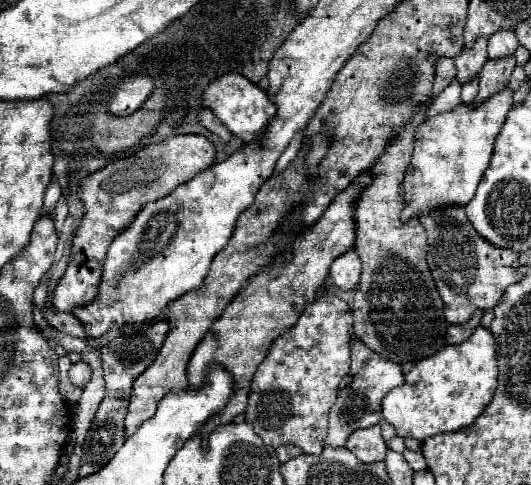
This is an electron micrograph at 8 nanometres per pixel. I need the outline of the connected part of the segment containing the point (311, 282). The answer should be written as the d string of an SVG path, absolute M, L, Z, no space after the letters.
M360 173L348 189L344 189L340 195L336 195L336 199L330 203L330 207L328 207L328 209L324 211L324 215L318 219L318 223L314 223L312 227L308 227L308 233L294 243L294 249L292 249L292 251L294 251L294 259L292 259L290 263L280 265L280 267L260 269L260 271L256 273L256 277L252 277L252 279L248 281L248 285L240 291L240 295L236 295L236 299L226 307L224 315L220 315L220 319L216 319L216 323L210 327L208 335L198 343L198 347L196 347L196 351L194 351L192 359L190 359L190 365L188 365L188 381L190 381L192 387L198 387L198 385L204 383L204 371L206 371L206 367L208 367L210 363L220 363L220 365L226 367L226 369L232 373L232 377L234 377L234 397L232 397L232 401L226 405L226 409L224 409L220 415L214 415L214 417L210 417L210 419L206 421L206 427L202 427L202 431L204 431L202 439L206 439L206 435L208 435L216 425L220 425L220 423L230 423L238 413L244 413L244 409L246 409L246 405L248 405L252 375L254 375L256 367L262 363L262 359L264 359L264 355L266 355L266 351L268 351L268 345L270 345L286 327L290 327L290 325L296 323L296 319L298 319L296 315L302 313L304 305L308 305L308 303L314 301L314 295L316 295L316 291L320 289L320 285L324 283L332 261L334 261L338 255L346 253L346 251L354 245L354 235L356 235L356 233L354 233L354 219L352 219L352 205L354 205L352 201L358 199L356 195L360 195L360 187L366 187L368 181L370 181L370 177L364 175L364 173Z

